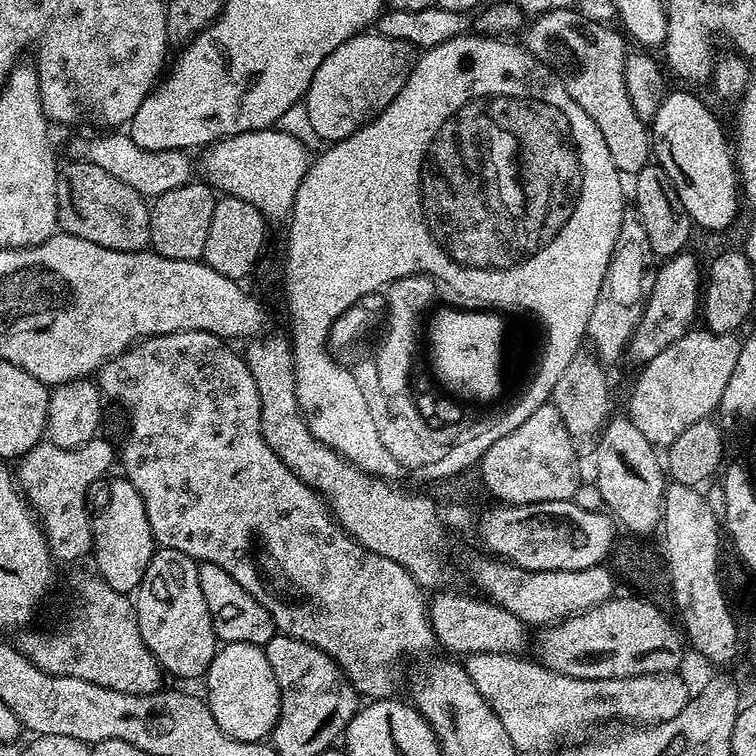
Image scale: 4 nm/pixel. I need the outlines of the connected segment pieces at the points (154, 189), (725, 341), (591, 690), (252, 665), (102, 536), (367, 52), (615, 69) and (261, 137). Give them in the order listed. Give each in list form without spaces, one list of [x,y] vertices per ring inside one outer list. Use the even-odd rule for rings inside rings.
[[[112,130],[109,136],[96,136],[89,144],[80,148],[79,155],[89,160],[94,166],[102,166],[118,182],[126,182],[126,186],[134,186],[145,198],[155,198],[166,194],[166,190],[178,190],[178,186],[193,183],[192,160],[187,151],[175,148],[165,152],[147,152],[138,142],[134,142],[131,135],[120,130]]]
[[[690,330],[639,369],[640,377],[632,388],[626,414],[653,446],[672,444],[682,430],[694,426],[694,422],[709,419],[712,411],[719,409],[726,382],[730,382],[730,374],[738,366],[741,341],[735,340],[735,335],[696,331]]]
[[[479,652],[467,657],[463,666],[470,674],[474,686],[478,686],[478,694],[488,703],[488,708],[498,714],[506,734],[510,734],[510,742],[514,742],[517,753],[548,752],[567,732],[576,732],[579,728],[592,728],[603,720],[633,720],[636,726],[661,724],[674,714],[682,714],[688,705],[690,691],[684,685],[680,674],[646,674],[634,678],[570,678],[549,668],[541,666],[535,659],[520,660],[519,655],[502,652]]]
[[[224,644],[210,662],[206,673],[208,680],[208,696],[206,703],[210,714],[214,714],[214,722],[230,738],[242,742],[260,742],[271,737],[272,727],[280,716],[280,691],[274,678],[274,670],[270,670],[270,662],[266,662],[263,647],[258,644]]]
[[[119,478],[108,488],[108,501],[104,509],[94,516],[92,535],[94,557],[99,579],[105,580],[116,592],[135,593],[146,574],[146,566],[154,551],[150,522],[146,518],[146,506],[127,478]]]
[[[375,30],[357,32],[342,42],[342,46],[338,46],[338,50],[327,56],[318,70],[314,70],[302,101],[310,114],[310,124],[314,126],[317,141],[345,140],[362,125],[375,120],[400,93],[417,59],[417,49],[410,42],[386,38]]]
[[[575,7],[539,13],[523,29],[523,47],[559,76],[564,89],[594,118],[594,126],[606,138],[606,150],[621,174],[634,174],[650,162],[652,146],[649,125],[638,114],[626,94],[624,77],[625,37],[607,23],[588,20]],[[620,36],[621,37],[620,37]],[[624,39],[624,40],[623,40]]]
[[[275,127],[227,136],[203,149],[203,179],[217,193],[242,198],[263,214],[265,221],[287,221],[292,214],[298,186],[310,163],[309,149],[298,138]]]

